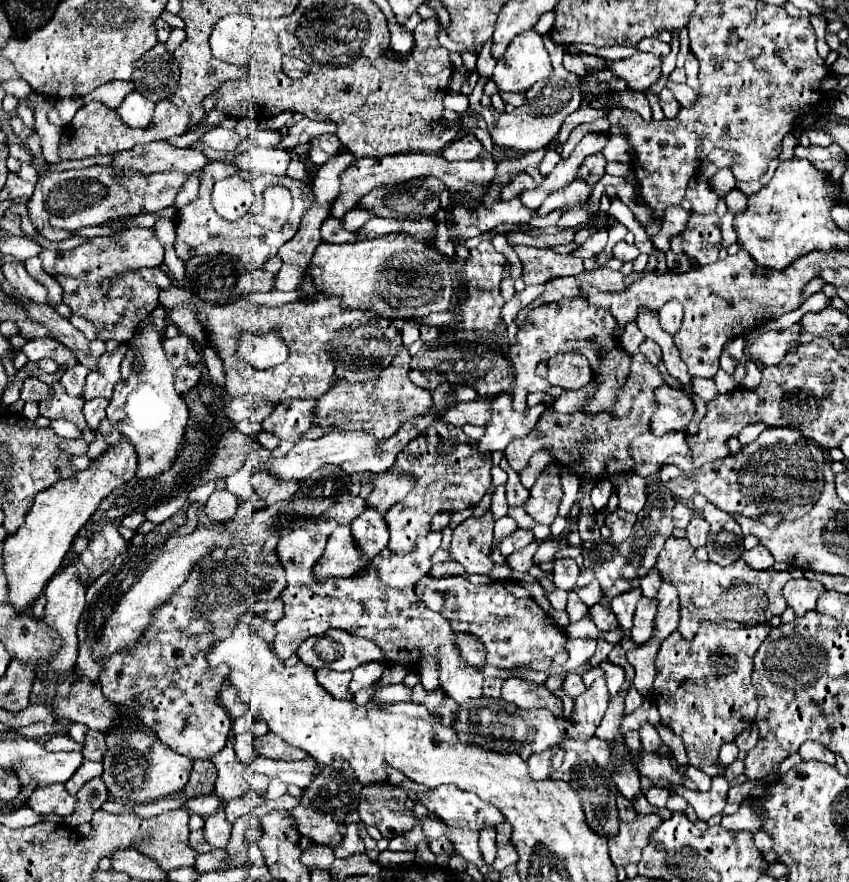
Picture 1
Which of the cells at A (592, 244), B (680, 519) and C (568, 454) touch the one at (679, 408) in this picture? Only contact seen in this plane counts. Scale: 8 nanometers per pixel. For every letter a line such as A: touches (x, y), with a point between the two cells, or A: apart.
A: apart
B: apart
C: touches (653, 407)

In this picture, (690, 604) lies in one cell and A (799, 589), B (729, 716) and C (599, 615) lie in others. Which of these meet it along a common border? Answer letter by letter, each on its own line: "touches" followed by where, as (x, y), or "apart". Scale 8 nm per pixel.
A: touches (783, 593)
B: touches (715, 622)
C: apart

